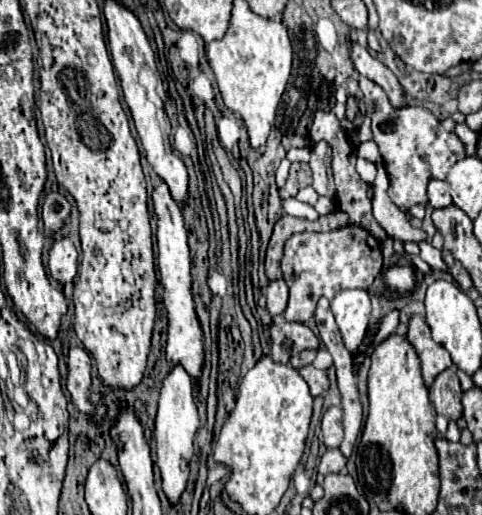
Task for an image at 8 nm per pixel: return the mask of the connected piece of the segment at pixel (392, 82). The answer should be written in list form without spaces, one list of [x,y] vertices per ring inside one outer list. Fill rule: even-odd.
[[[353,45],[351,47],[351,61],[361,75],[375,81],[387,93],[391,103],[397,103],[397,107],[401,107],[401,103],[405,103],[405,95],[403,95],[403,89],[401,89],[397,77],[389,71],[387,65],[377,61],[365,47]]]

